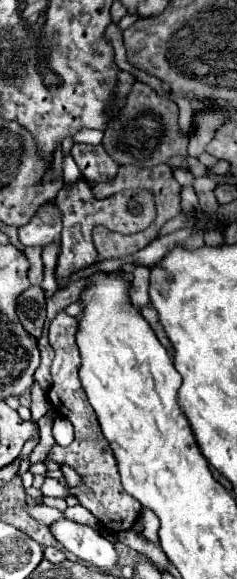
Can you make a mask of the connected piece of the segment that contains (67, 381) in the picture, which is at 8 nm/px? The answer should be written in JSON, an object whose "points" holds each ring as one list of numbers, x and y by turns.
{"points":[[64,310,50,324,50,344,56,352,56,358,52,362,52,386,48,390,48,400,60,416,66,416,74,424,76,438,66,448,54,446,48,458,54,462,68,464,80,474,83,485,78,487,77,491,69,491,69,495,78,499,78,504,82,504,86,510,90,510,106,528,110,528,114,532,126,532,138,520,142,504,138,504,138,500,134,500,128,492,124,492,124,488,120,484,114,454,100,432,100,424,96,420,94,408,86,400,84,388,78,378,80,352,76,346,76,332,78,332,78,318,68,316]]}

